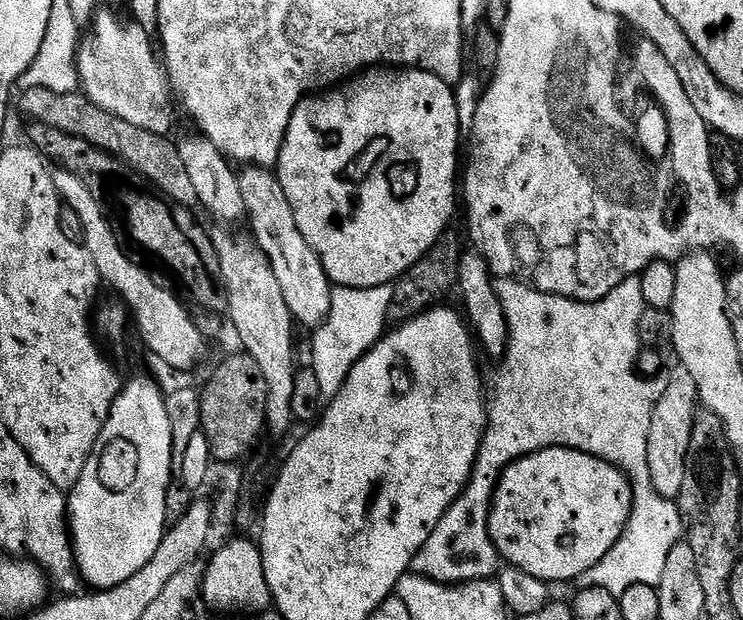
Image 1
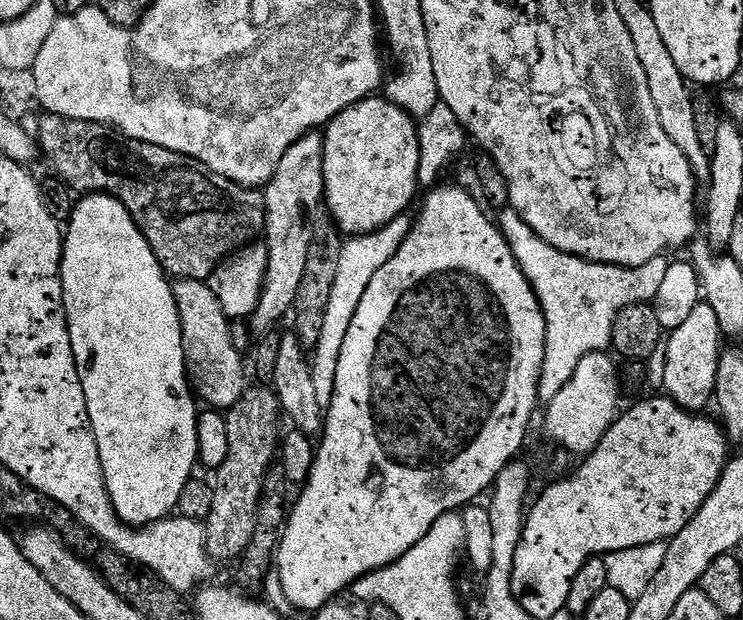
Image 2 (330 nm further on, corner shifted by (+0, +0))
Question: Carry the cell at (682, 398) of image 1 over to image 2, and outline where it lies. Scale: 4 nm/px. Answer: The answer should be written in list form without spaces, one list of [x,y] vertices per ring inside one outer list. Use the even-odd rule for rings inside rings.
[[[706,302],[694,306],[693,312],[674,330],[662,348],[664,356],[664,388],[669,400],[687,412],[697,414],[713,403],[716,395],[716,375],[722,351],[722,333],[714,310]]]

